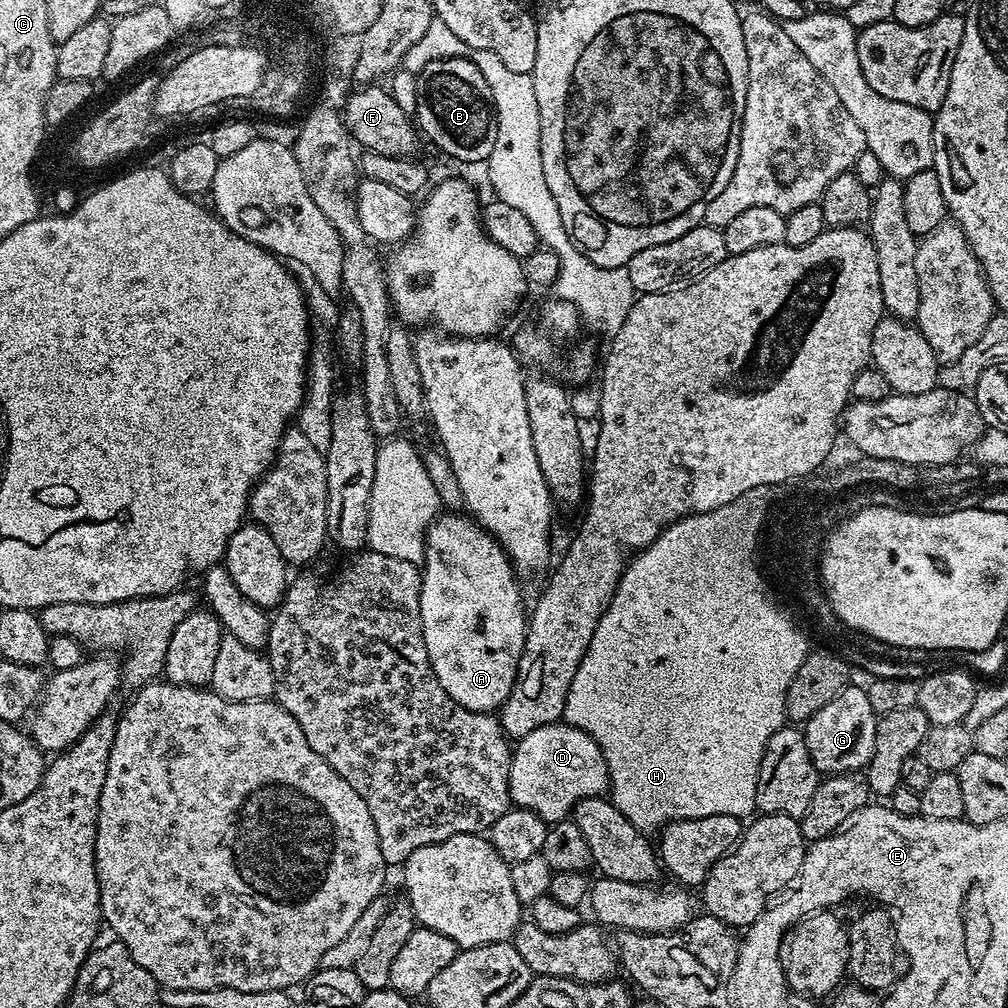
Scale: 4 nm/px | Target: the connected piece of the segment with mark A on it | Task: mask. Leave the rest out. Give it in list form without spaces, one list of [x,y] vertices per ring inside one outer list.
[[[464,514],[437,515],[428,528],[424,546],[420,578],[420,621],[434,674],[438,682],[442,682],[446,694],[450,694],[450,698],[454,698],[454,702],[463,708],[472,712],[495,713],[514,686],[517,654],[524,650],[526,608],[520,605],[517,573],[500,545],[475,519]]]

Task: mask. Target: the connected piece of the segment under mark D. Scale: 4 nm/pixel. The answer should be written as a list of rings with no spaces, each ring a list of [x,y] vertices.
[[[557,722],[538,726],[534,730],[530,730],[530,734],[526,734],[521,740],[515,741],[512,749],[510,778],[508,779],[508,793],[511,794],[512,804],[515,807],[528,808],[549,822],[566,820],[569,819],[572,809],[578,802],[591,796],[607,793],[609,788],[608,767],[598,742],[594,742],[594,738],[590,738],[590,734],[578,730],[572,724]]]

